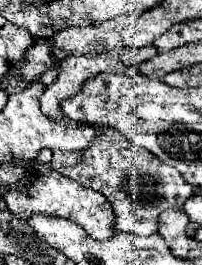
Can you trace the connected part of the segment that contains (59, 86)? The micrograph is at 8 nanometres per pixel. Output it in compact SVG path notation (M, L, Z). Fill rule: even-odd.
M144 46L144 48L138 48L138 50L134 50L134 48L122 48L122 50L114 50L114 52L82 54L82 56L72 56L72 54L70 54L70 56L66 56L66 58L62 58L62 60L58 62L58 76L56 76L56 80L54 80L54 82L46 88L46 92L40 96L42 112L48 114L50 118L58 120L58 122L70 122L70 120L60 112L60 106L58 106L58 104L60 104L60 100L64 100L64 98L68 98L68 96L74 96L74 94L82 88L84 80L96 76L98 72L112 72L112 74L140 74L140 70L116 70L116 68L118 68L118 62L124 62L126 66L138 66L138 64L150 60L154 54L156 54L156 48L154 48L154 46Z

